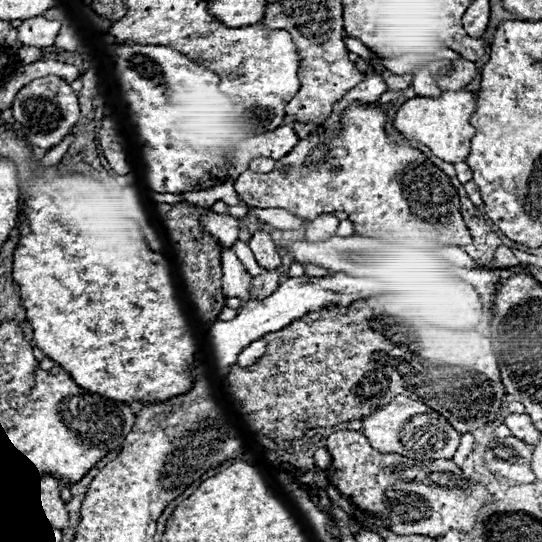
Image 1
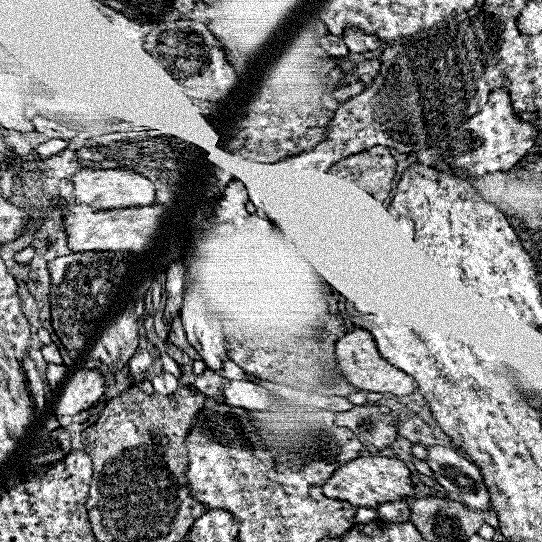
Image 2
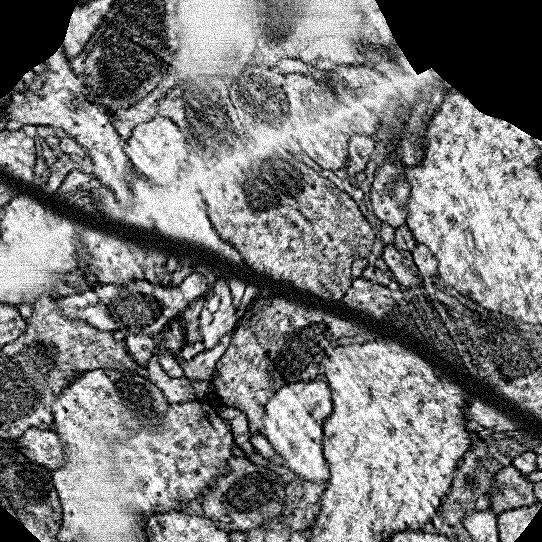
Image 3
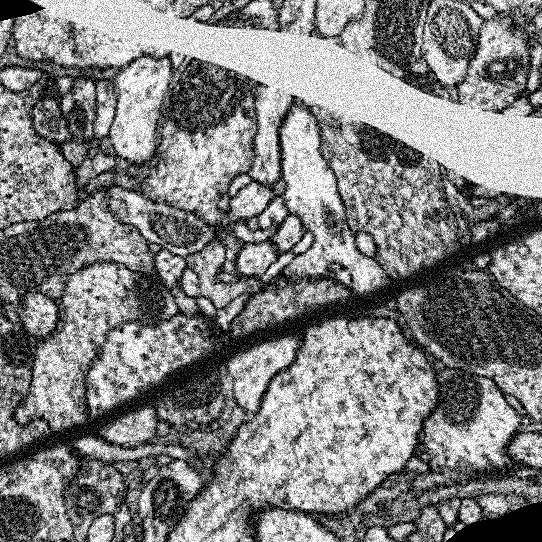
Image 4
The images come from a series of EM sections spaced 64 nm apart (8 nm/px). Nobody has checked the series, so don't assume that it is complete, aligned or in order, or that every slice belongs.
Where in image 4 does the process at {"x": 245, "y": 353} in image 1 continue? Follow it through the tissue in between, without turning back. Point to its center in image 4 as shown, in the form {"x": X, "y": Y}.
{"x": 364, "y": 244}

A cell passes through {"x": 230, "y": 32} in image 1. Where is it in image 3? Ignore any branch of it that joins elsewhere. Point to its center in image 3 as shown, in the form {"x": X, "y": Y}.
{"x": 102, "y": 407}

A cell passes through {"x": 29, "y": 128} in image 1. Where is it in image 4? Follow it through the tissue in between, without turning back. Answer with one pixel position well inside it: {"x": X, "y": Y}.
{"x": 162, "y": 502}

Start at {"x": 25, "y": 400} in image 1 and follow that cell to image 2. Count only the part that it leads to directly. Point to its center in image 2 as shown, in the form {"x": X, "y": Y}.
{"x": 491, "y": 142}

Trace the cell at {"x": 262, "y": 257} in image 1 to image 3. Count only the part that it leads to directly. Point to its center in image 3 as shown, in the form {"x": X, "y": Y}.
{"x": 217, "y": 319}

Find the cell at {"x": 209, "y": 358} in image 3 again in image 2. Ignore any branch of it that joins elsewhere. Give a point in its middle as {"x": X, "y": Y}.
{"x": 233, "y": 373}

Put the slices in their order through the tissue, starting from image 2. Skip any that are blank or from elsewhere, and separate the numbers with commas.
2, 3, 4, 1

